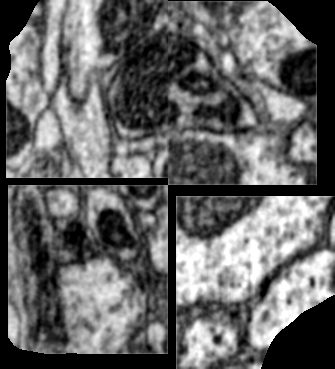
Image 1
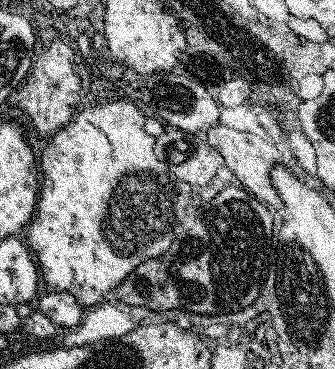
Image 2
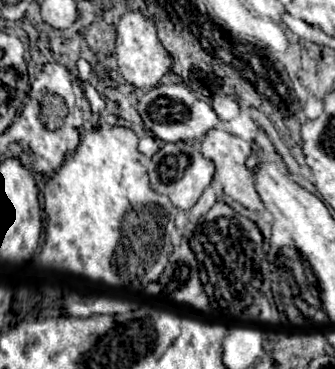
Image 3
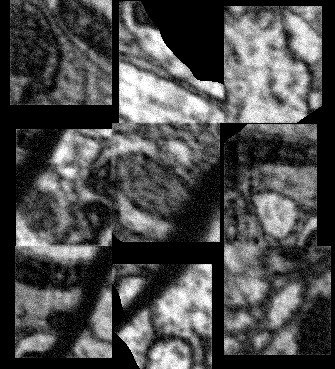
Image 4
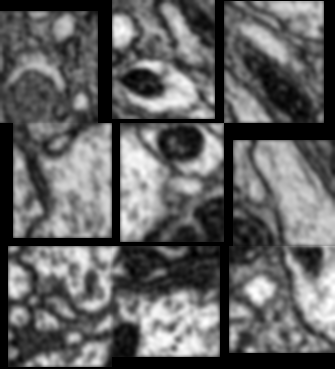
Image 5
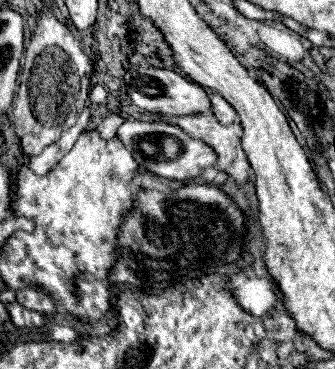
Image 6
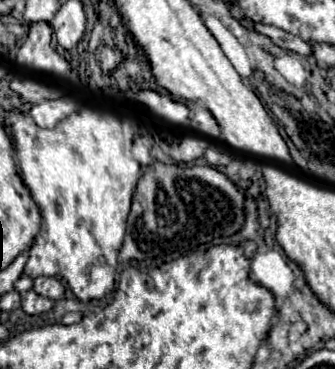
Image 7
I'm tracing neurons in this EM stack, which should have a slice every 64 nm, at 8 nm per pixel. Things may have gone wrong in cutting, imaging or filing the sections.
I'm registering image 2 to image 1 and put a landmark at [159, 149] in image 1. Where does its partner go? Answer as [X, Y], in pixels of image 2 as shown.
[196, 199]

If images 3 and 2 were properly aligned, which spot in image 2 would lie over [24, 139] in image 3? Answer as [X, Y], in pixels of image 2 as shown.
[19, 114]

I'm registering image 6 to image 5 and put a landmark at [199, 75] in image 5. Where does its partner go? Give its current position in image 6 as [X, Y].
[211, 85]

